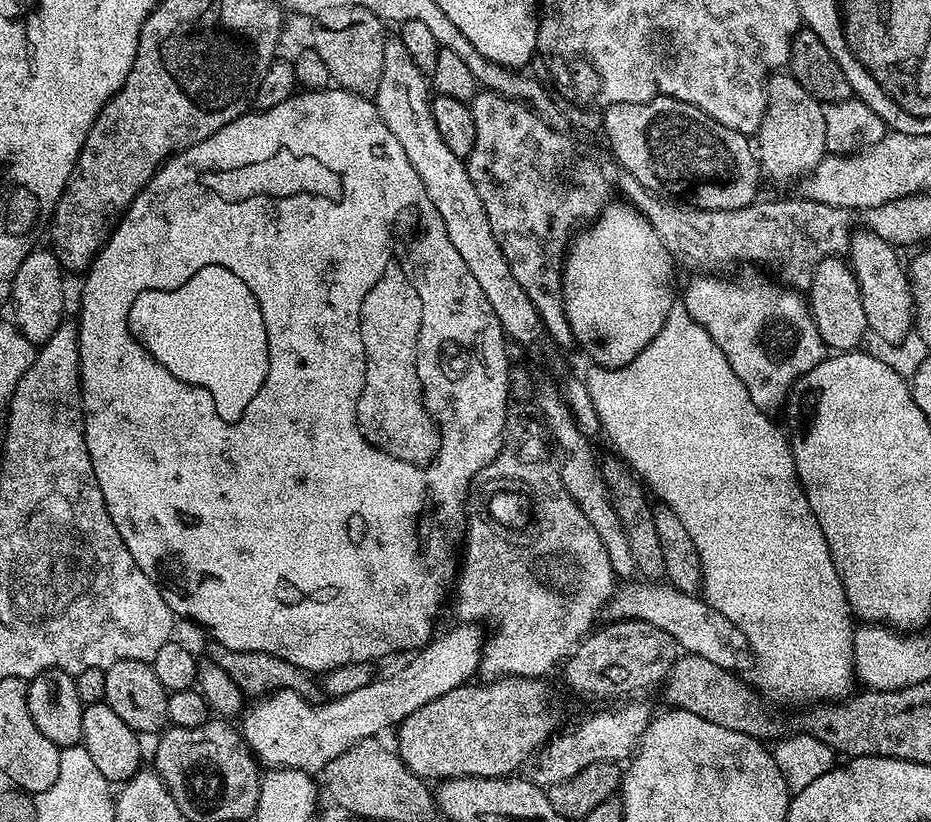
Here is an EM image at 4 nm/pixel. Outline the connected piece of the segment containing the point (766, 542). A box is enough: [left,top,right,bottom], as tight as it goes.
[582,303,854,706]

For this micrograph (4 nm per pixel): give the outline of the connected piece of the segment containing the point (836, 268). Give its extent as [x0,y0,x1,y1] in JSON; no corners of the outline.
[806,255,868,352]

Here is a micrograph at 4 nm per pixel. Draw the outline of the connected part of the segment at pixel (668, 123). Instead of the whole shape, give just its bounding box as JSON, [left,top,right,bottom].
[602,96,762,210]

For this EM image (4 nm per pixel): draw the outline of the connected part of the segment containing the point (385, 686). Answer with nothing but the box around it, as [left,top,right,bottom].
[243,622,485,774]

